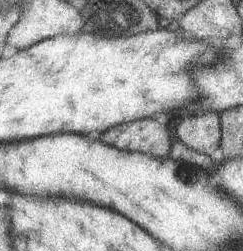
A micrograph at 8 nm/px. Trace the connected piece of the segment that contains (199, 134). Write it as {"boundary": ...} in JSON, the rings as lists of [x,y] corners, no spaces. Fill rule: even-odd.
{"boundary":[[[206,110],[206,113],[194,116],[190,112],[183,114],[180,118],[174,120],[175,135],[188,147],[203,155],[209,155],[219,147],[221,139],[219,113],[212,110]]]}

